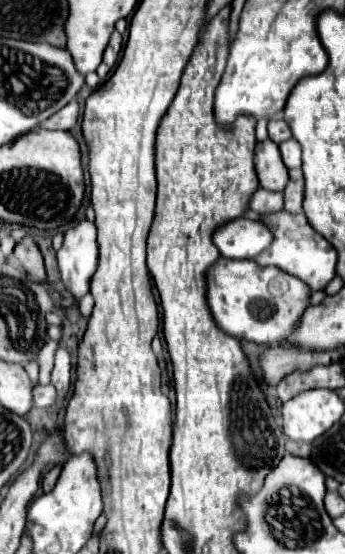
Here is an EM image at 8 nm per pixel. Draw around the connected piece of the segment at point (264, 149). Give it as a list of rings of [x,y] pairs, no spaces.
[[[264,140],[256,144],[254,150],[254,168],[262,188],[266,190],[284,190],[288,182],[288,168],[282,162],[278,144],[272,140]]]

